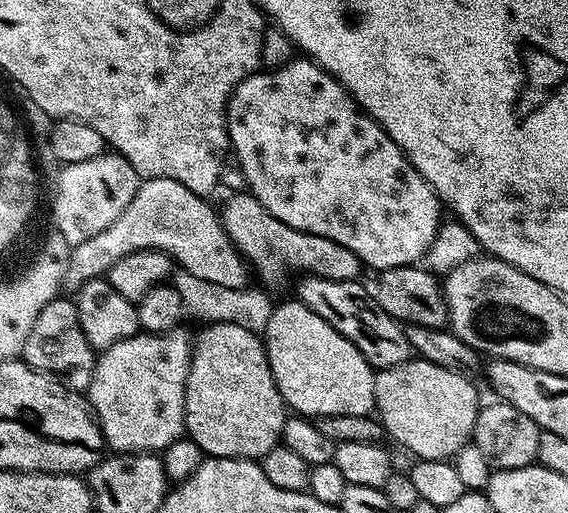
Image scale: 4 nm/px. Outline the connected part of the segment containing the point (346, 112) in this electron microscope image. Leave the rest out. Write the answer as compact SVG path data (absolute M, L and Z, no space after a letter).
M307 57L299 58L293 63L284 63L281 67L274 68L273 71L261 69L254 75L248 75L232 90L226 116L228 142L234 152L235 162L239 163L244 171L248 182L247 190L270 214L278 217L278 221L299 231L314 233L318 237L330 237L330 241L338 241L338 245L346 245L346 249L350 249L350 253L357 255L365 268L376 267L377 272L382 272L389 271L391 267L410 267L419 264L430 249L442 222L440 199L431 185L418 173L418 169L414 169L412 162L404 156L402 149L398 149L398 145L394 145L392 138L352 100L352 94L330 72L323 71L317 63Z

